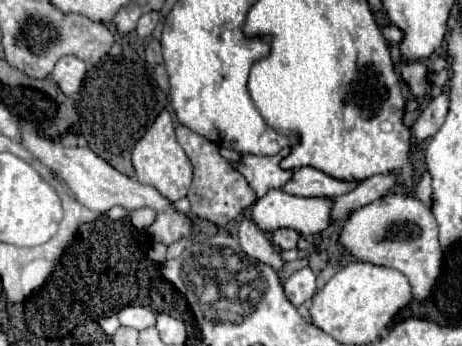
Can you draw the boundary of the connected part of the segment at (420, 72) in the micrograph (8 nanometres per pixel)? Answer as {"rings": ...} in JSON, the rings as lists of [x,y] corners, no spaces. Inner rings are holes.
{"rings":[[[401,63],[397,73],[401,73],[401,77],[407,81],[413,97],[425,99],[429,95],[429,83],[425,81],[427,67],[423,63]]]}

